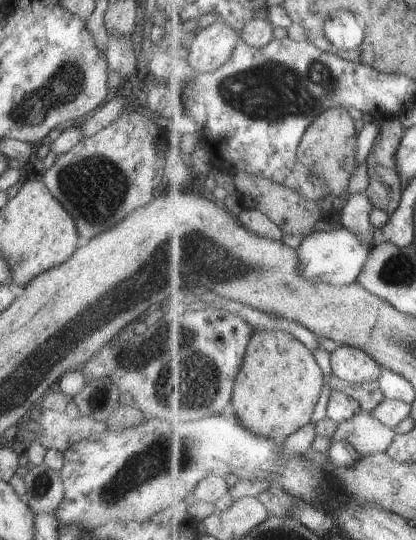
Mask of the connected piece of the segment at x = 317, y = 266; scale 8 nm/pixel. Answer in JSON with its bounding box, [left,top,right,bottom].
[299,226,374,286]

